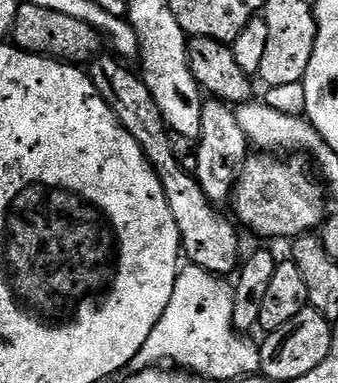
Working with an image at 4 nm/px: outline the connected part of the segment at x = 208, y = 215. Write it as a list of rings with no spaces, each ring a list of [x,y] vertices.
[[[99,52],[89,59],[88,73],[102,99],[110,105],[120,124],[132,136],[132,140],[140,144],[144,156],[150,162],[150,167],[156,172],[164,188],[164,196],[168,200],[172,220],[176,220],[178,241],[185,261],[199,266],[201,270],[207,270],[209,274],[233,275],[240,266],[238,234],[234,231],[235,223],[229,217],[226,219],[218,211],[221,209],[205,196],[195,175],[187,173],[176,162],[172,144],[169,142],[171,131],[166,125],[160,108],[156,108],[156,100],[152,100],[152,92],[148,92],[141,73],[134,71],[133,74],[125,65],[129,66],[121,57],[110,52],[107,54]]]

